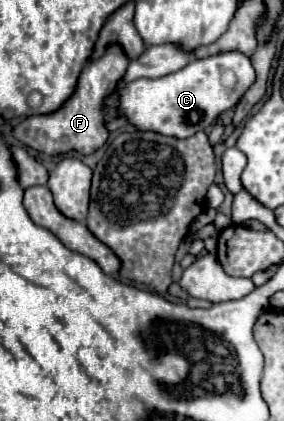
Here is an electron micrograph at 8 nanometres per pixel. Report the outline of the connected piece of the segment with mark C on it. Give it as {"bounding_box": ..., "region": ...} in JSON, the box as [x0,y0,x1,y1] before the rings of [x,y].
{"bounding_box":[119,51,255,139],"region":[[[231,51],[207,59],[195,59],[179,73],[171,73],[159,79],[141,77],[127,83],[119,91],[119,109],[137,129],[183,139],[213,125],[219,115],[233,109],[253,83],[255,69],[251,59],[243,53]]]}

